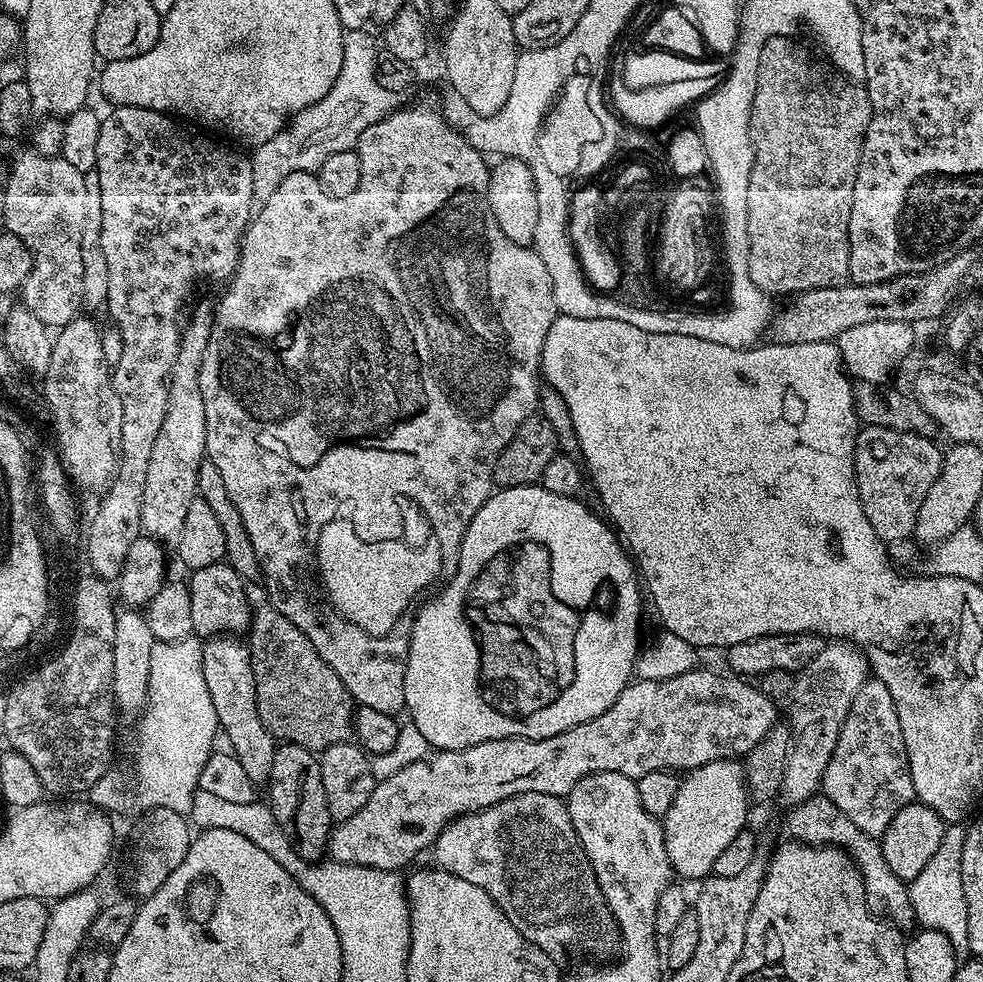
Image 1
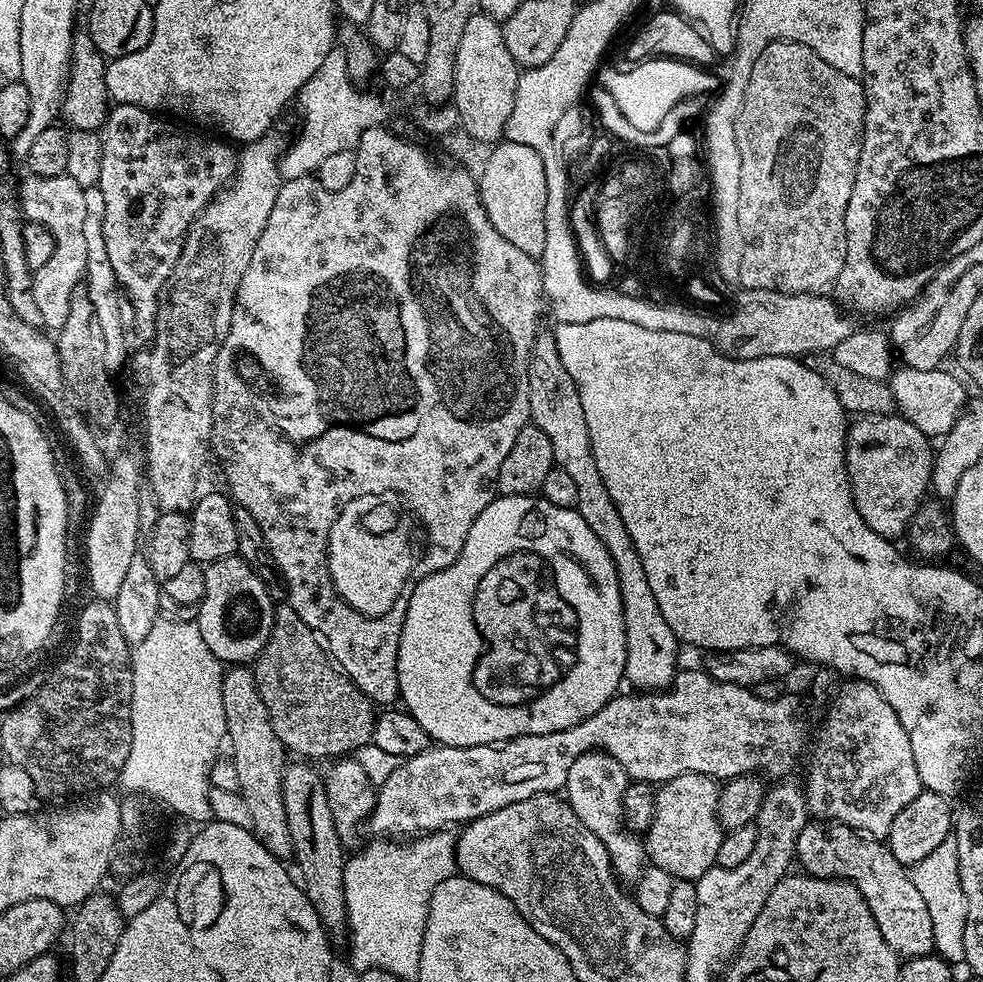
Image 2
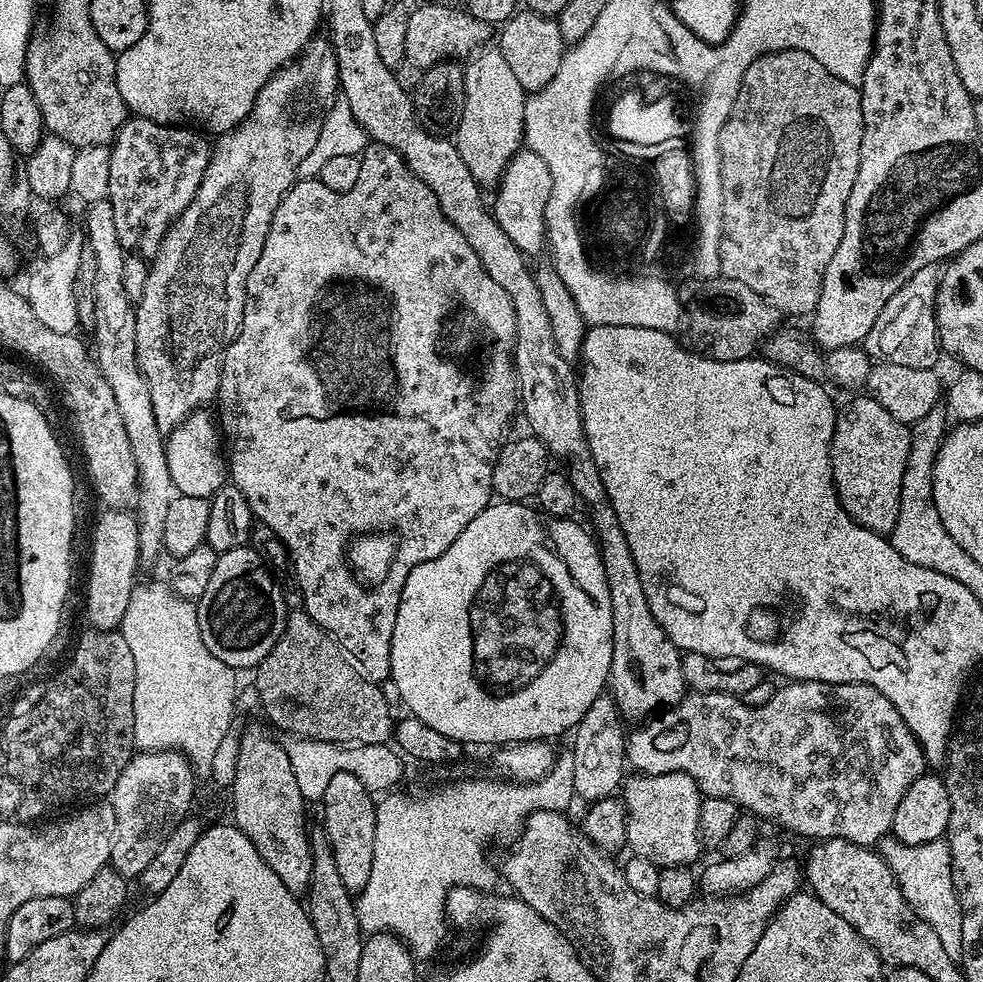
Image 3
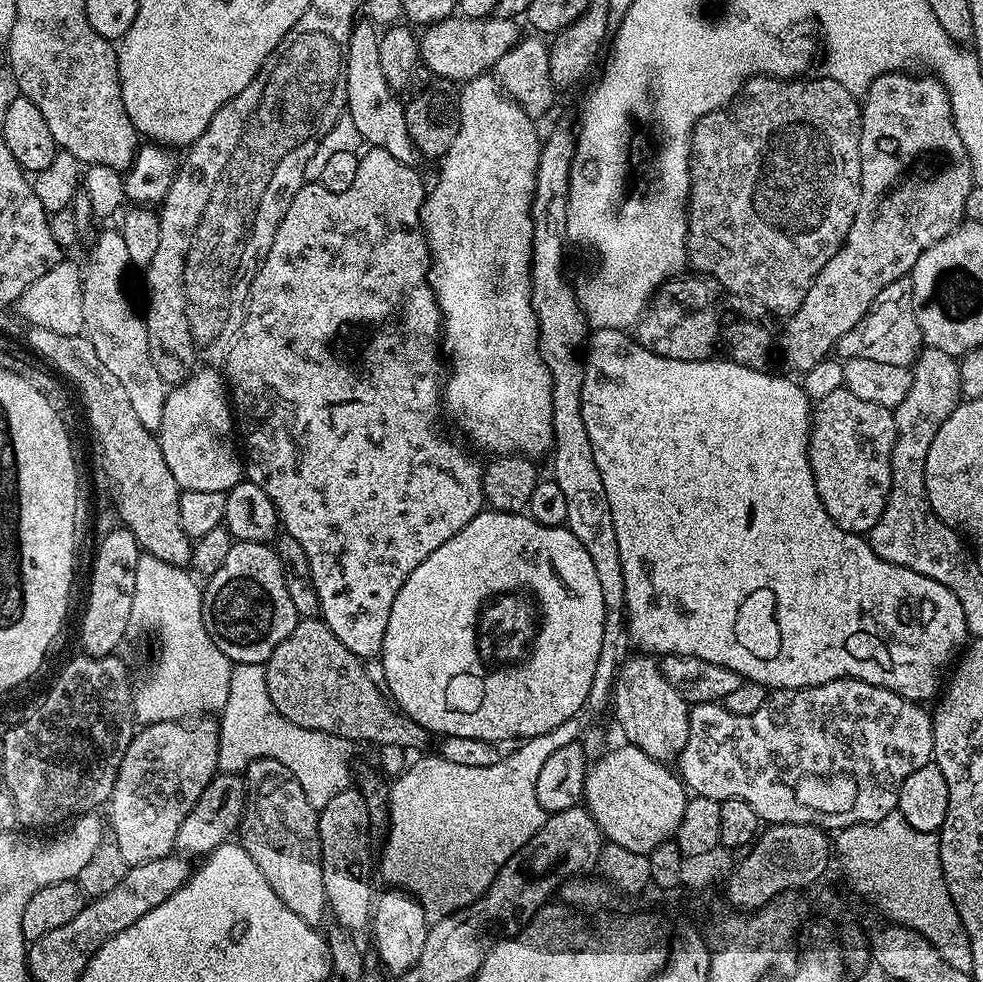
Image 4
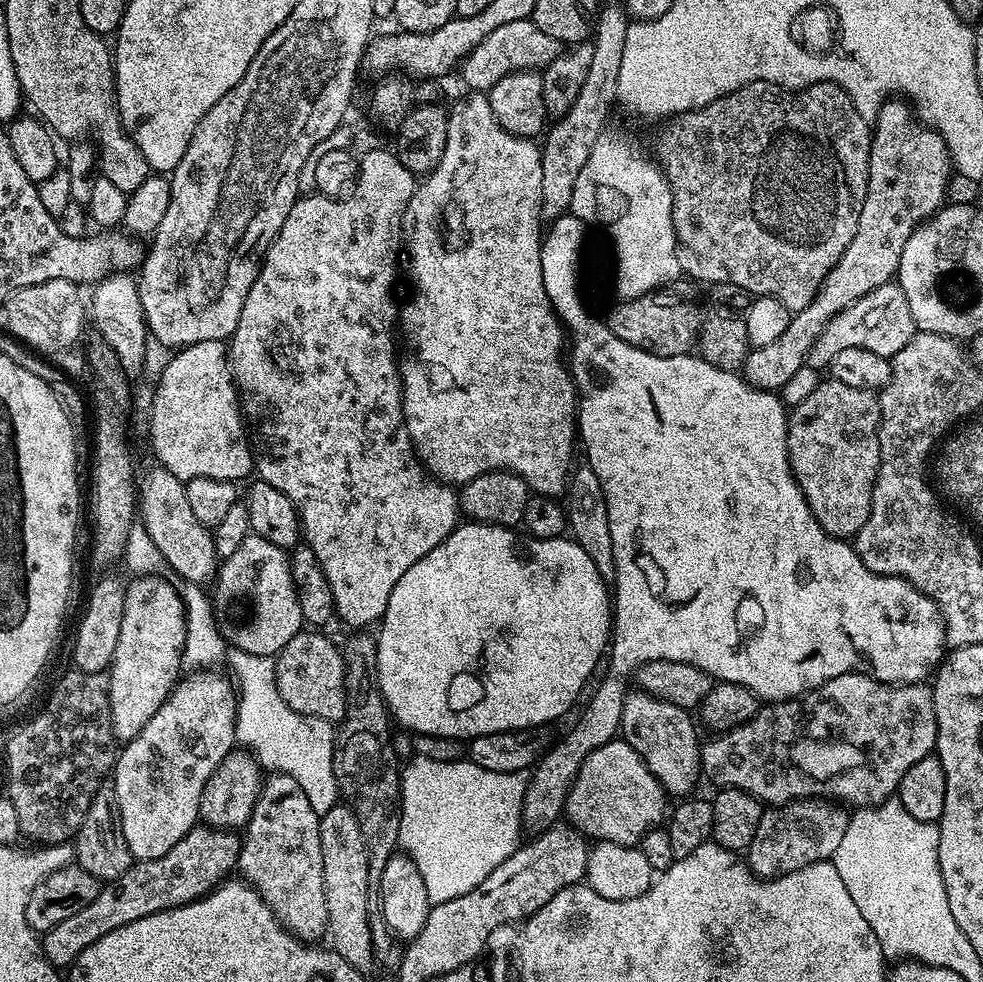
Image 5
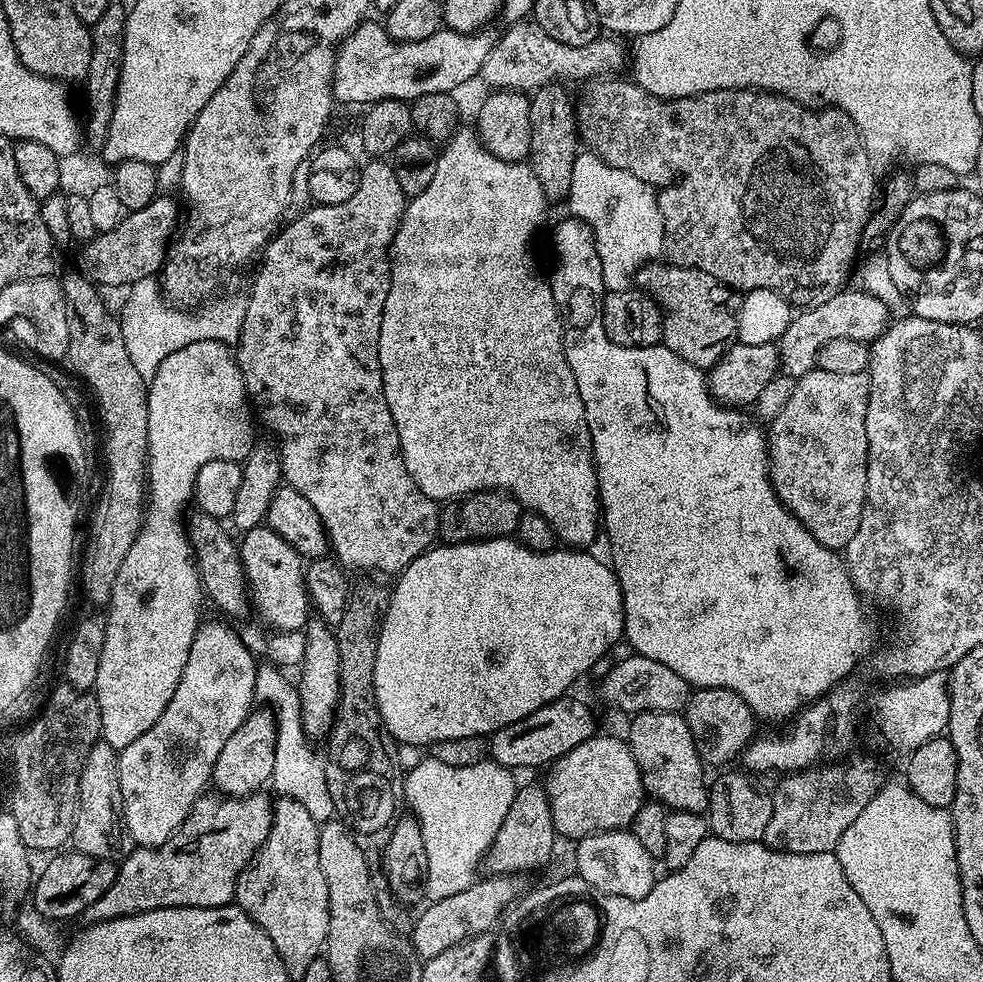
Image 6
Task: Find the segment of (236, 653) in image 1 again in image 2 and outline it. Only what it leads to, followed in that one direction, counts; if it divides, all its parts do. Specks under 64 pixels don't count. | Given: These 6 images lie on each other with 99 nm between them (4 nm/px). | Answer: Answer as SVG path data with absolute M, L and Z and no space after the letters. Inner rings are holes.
M232 666L222 678L222 699L227 728L227 743L232 743L230 759L237 768L238 791L249 811L251 831L264 843L266 850L279 860L293 855L290 826L286 826L286 806L282 806L282 778L286 767L286 749L278 742L262 694L258 694L256 673L248 666Z

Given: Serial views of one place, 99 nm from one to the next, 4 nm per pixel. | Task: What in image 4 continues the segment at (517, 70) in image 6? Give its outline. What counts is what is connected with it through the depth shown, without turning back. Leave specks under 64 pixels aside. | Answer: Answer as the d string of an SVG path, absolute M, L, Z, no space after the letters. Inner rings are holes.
M459 14L447 16L436 24L427 25L418 40L418 56L433 77L467 82L495 69L498 58L509 52L522 39L515 19L491 15L482 20L470 20Z

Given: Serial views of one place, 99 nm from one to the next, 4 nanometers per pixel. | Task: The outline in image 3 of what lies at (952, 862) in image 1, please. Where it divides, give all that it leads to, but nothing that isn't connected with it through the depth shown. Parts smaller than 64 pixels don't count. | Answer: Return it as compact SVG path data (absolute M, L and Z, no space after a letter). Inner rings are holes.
M885 838L880 841L878 851L890 866L906 902L910 902L912 909L926 922L930 922L930 926L934 926L934 934L938 934L946 954L959 961L962 954L962 910L958 894L954 890L952 859L947 839L926 842L922 846L910 846L895 838Z

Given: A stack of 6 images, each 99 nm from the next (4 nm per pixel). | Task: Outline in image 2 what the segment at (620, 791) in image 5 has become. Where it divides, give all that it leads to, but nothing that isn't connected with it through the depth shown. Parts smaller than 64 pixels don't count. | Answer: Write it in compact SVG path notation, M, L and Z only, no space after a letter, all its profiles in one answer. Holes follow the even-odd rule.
M683 772L663 781L655 793L654 816L642 836L647 859L677 880L700 880L706 870L716 867L718 846L722 846L725 833L716 813L720 784L706 774Z

